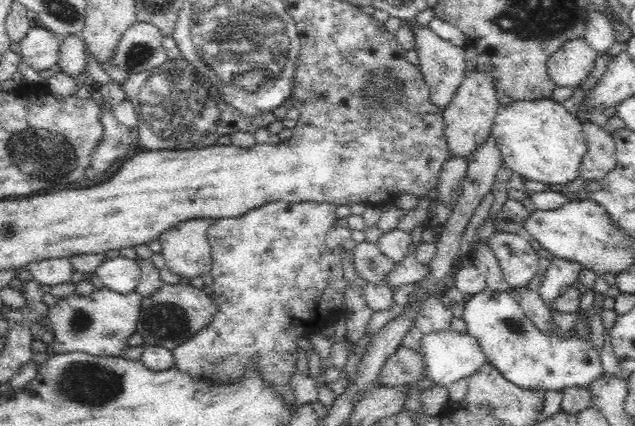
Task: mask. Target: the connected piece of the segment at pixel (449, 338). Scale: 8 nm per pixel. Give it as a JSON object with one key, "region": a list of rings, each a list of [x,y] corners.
{"region":[[[453,329],[424,335],[421,342],[424,367],[427,367],[427,377],[433,381],[433,386],[447,387],[451,382],[468,378],[482,364],[485,364],[485,353],[479,341],[467,333],[459,333]]]}

